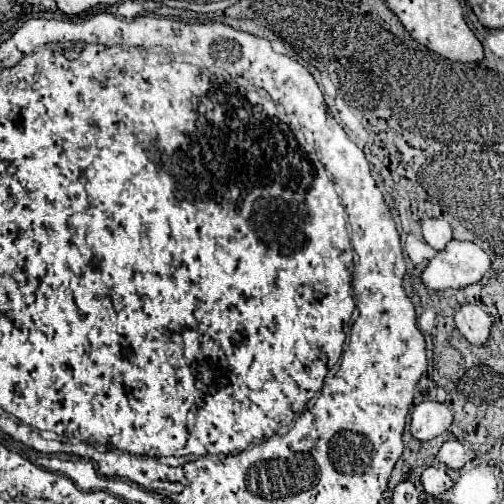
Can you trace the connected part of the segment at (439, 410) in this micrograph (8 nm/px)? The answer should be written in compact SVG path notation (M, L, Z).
M421 402L411 414L411 434L417 440L433 440L443 434L453 422L451 410L441 402Z

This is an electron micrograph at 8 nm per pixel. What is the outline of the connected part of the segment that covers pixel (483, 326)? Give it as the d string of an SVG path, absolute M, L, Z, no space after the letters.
M463 304L455 312L455 324L471 344L479 344L479 340L487 342L493 320L477 304Z

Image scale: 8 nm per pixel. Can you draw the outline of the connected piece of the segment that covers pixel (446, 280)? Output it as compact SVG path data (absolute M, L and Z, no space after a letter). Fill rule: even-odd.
M451 240L445 250L437 252L427 264L421 278L431 290L463 288L477 284L491 268L489 256L473 242Z

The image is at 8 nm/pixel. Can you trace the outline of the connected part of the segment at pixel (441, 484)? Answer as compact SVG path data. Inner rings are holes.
M437 466L437 468L425 468L425 472L421 474L421 484L427 494L435 496L449 490L453 486L453 480L447 476L443 466Z

